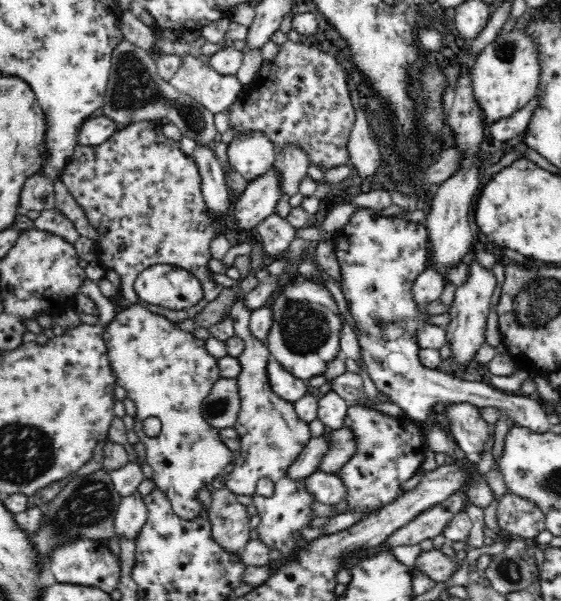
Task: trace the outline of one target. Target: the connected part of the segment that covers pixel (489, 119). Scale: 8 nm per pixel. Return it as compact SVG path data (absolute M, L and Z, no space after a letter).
M524 31L498 34L475 58L470 71L472 97L484 114L484 123L494 123L510 117L536 96L540 81L540 63L534 40Z

